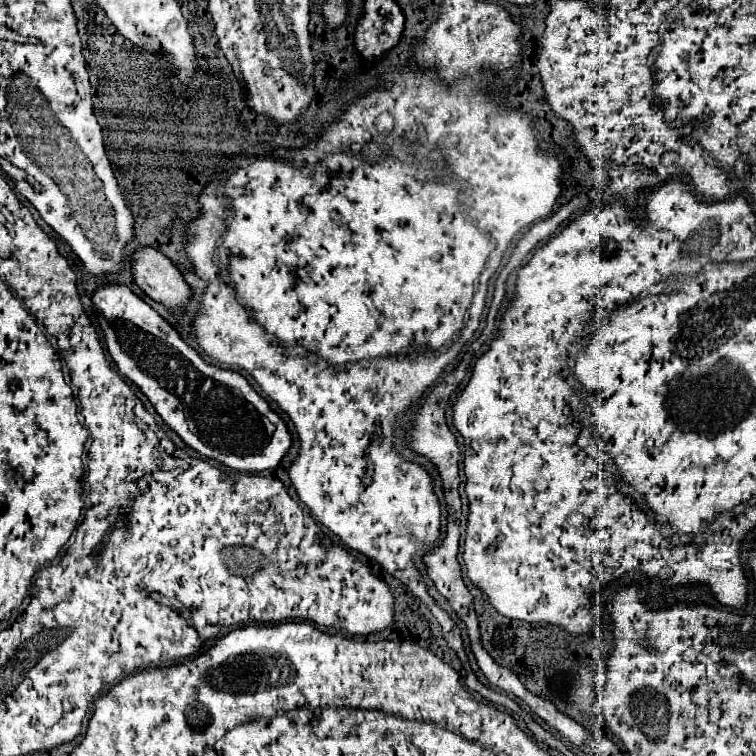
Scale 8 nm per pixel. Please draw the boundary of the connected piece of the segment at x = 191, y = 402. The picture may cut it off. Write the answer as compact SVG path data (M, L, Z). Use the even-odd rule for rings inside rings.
M125 284L97 286L91 302L97 314L97 324L103 330L107 350L115 360L119 372L141 388L147 400L155 406L157 414L185 440L187 446L191 446L201 456L225 464L231 470L261 472L277 468L277 464L291 446L291 434L287 432L285 422L251 388L245 376L205 362L191 346L181 340L177 330L165 318L161 318L143 298L139 298Z

